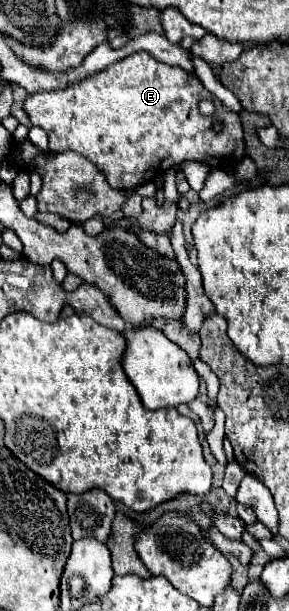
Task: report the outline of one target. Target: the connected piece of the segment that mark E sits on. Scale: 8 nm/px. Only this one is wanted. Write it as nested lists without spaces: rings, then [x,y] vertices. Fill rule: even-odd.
[[[144,51],[128,55],[108,65],[106,69],[68,85],[66,89],[28,95],[22,109],[30,117],[32,125],[42,127],[46,131],[52,151],[76,151],[86,159],[94,161],[100,169],[104,169],[112,189],[134,189],[146,181],[152,181],[156,171],[158,175],[162,175],[172,165],[184,161],[200,161],[210,167],[232,169],[244,159],[246,151],[244,129],[238,113],[226,109],[222,103],[216,103],[214,95],[204,89],[196,75],[186,73],[182,67],[160,63]],[[202,99],[210,99],[216,105],[214,117],[204,117],[198,111],[198,103]],[[214,119],[220,119],[224,123],[220,135],[214,135],[212,131]]]

